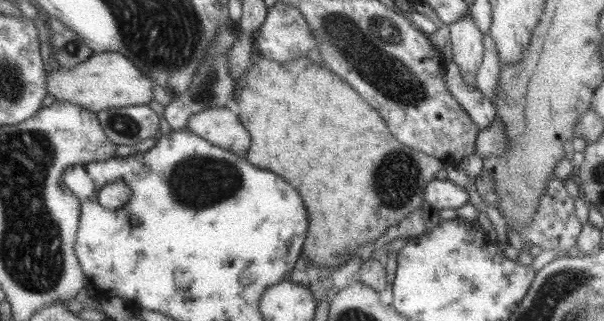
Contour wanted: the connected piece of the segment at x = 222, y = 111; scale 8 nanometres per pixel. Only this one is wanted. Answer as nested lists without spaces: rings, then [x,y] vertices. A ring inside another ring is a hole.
[[[212,107],[192,113],[186,128],[196,136],[207,140],[228,152],[246,156],[250,135],[239,118],[227,107]]]

